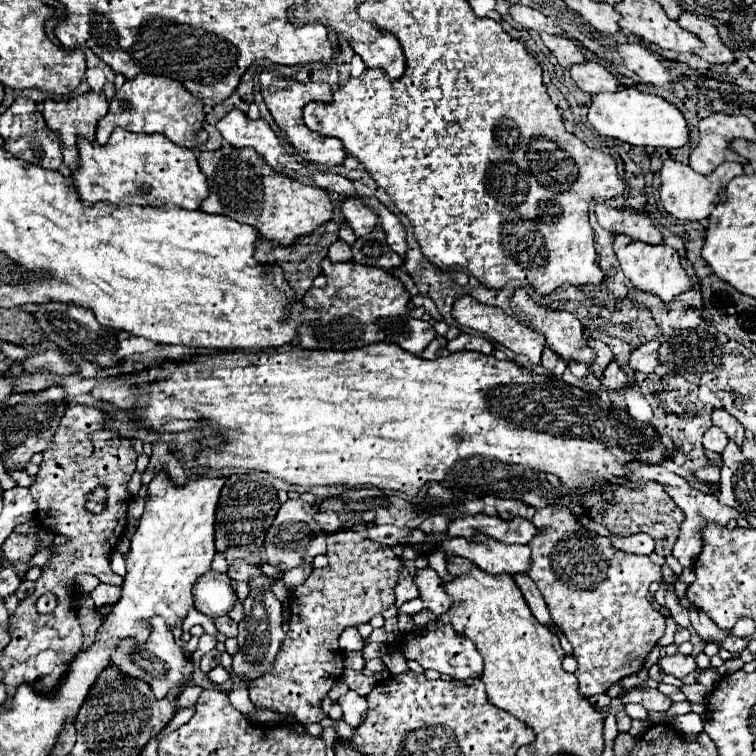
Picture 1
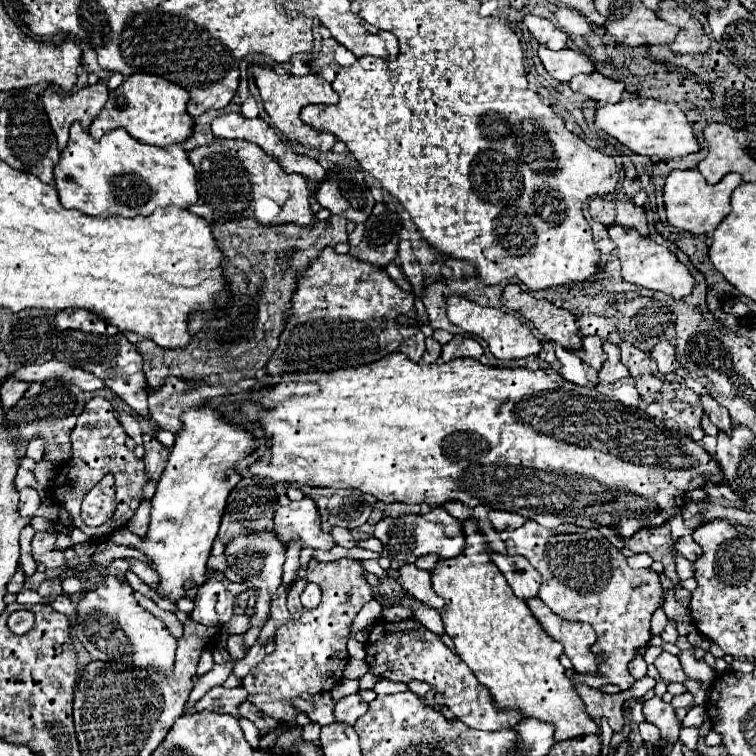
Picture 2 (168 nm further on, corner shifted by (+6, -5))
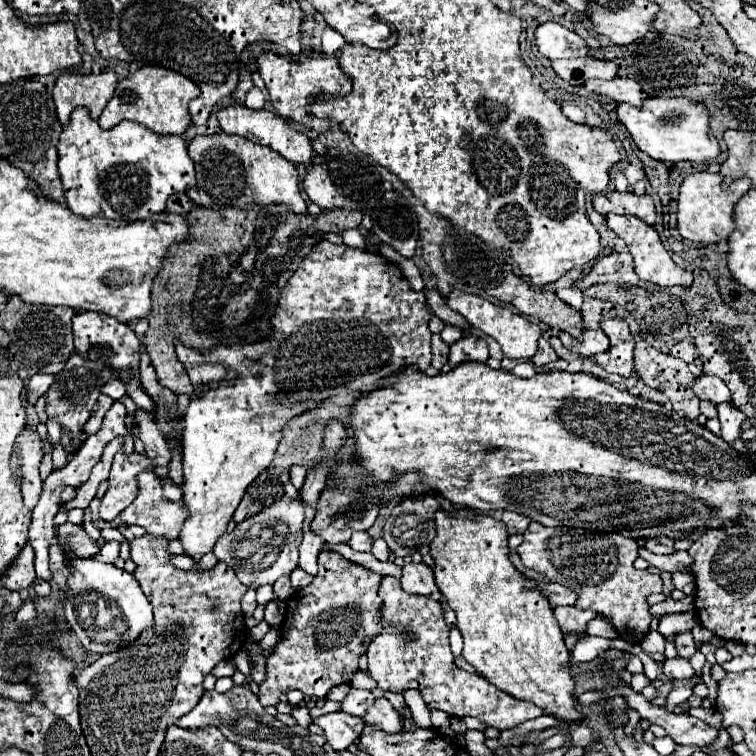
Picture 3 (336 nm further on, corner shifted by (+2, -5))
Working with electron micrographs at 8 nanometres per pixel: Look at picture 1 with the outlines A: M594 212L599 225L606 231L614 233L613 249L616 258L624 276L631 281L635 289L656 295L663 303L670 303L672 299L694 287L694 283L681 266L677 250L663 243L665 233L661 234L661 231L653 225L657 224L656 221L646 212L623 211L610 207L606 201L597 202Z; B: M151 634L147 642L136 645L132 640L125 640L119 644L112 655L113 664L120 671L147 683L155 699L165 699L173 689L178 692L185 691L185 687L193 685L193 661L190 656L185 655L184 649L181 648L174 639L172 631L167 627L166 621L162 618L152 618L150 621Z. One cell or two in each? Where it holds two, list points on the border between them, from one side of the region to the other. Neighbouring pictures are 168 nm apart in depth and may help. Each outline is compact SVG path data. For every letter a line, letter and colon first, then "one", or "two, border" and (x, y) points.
A: two, border (615, 235), (617, 233), (625, 234), (632, 240), (649, 244), (663, 244)
B: one

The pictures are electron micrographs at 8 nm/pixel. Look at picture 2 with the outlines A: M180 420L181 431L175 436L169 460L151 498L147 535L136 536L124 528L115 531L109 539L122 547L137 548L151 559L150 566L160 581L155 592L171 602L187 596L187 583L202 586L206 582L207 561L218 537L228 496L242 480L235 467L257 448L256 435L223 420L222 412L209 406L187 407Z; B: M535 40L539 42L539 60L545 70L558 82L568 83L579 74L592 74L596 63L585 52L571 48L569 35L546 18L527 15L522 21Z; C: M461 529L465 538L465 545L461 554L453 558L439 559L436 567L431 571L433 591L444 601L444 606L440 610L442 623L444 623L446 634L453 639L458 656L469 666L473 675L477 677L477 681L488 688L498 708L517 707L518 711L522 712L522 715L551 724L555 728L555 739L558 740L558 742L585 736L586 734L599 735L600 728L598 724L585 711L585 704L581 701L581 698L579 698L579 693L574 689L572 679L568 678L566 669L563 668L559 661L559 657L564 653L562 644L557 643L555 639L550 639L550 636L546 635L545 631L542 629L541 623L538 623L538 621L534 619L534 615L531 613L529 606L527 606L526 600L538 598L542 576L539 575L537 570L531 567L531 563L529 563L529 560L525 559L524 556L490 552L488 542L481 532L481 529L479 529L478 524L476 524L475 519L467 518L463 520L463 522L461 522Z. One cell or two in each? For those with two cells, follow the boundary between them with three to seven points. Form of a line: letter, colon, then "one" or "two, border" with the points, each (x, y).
A: one
B: two, border (539, 45), (544, 44), (550, 50), (563, 49), (569, 46)
C: two, border (490, 552), (490, 558), (512, 592), (520, 599), (525, 600)

